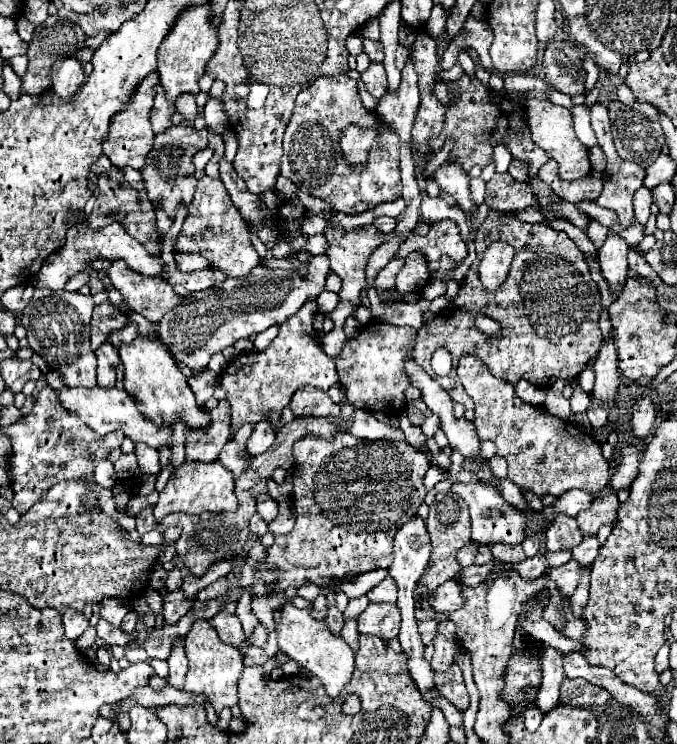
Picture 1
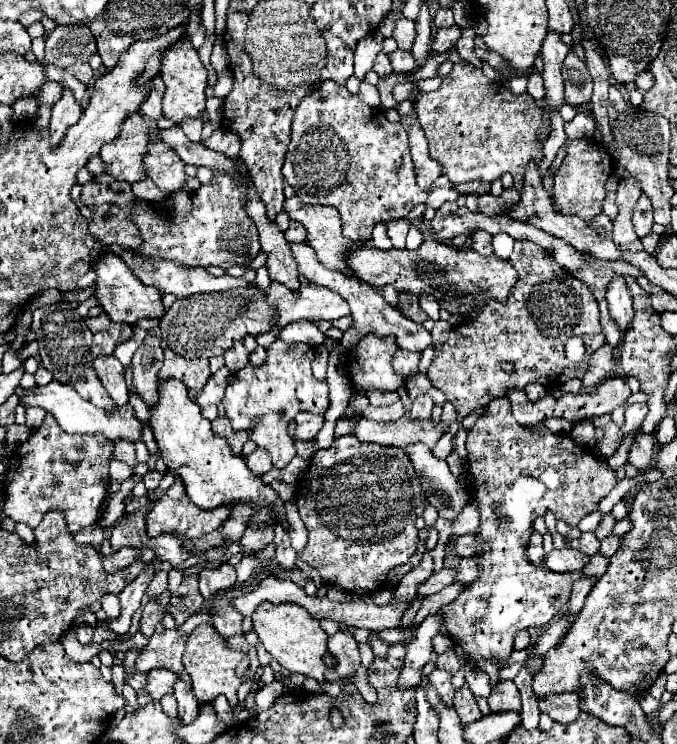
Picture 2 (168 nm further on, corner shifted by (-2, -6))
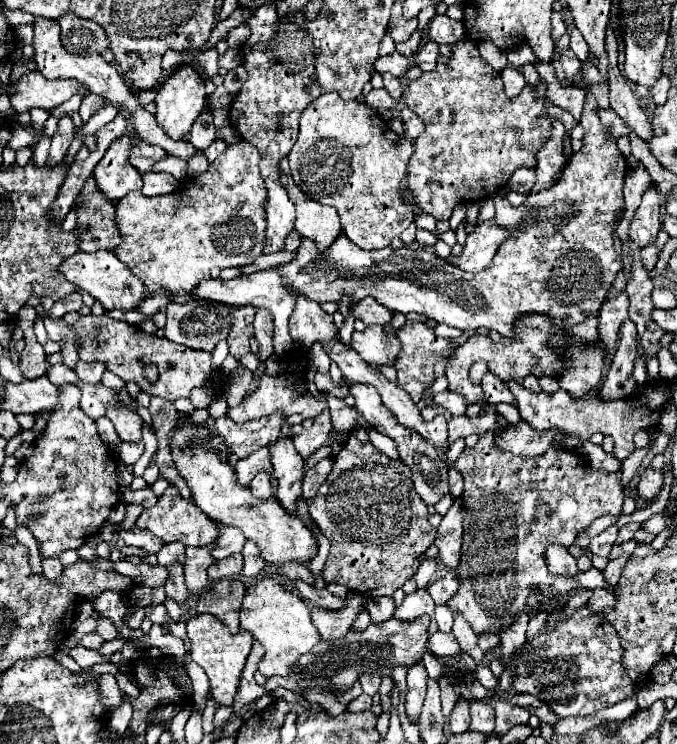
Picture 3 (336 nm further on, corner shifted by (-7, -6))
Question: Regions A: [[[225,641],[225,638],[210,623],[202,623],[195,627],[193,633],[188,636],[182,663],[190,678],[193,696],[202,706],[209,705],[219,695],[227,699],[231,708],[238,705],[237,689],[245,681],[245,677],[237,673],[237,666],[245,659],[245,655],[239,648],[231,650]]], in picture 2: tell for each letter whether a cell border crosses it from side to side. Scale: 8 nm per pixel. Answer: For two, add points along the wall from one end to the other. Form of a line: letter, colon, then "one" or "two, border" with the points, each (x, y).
A: one

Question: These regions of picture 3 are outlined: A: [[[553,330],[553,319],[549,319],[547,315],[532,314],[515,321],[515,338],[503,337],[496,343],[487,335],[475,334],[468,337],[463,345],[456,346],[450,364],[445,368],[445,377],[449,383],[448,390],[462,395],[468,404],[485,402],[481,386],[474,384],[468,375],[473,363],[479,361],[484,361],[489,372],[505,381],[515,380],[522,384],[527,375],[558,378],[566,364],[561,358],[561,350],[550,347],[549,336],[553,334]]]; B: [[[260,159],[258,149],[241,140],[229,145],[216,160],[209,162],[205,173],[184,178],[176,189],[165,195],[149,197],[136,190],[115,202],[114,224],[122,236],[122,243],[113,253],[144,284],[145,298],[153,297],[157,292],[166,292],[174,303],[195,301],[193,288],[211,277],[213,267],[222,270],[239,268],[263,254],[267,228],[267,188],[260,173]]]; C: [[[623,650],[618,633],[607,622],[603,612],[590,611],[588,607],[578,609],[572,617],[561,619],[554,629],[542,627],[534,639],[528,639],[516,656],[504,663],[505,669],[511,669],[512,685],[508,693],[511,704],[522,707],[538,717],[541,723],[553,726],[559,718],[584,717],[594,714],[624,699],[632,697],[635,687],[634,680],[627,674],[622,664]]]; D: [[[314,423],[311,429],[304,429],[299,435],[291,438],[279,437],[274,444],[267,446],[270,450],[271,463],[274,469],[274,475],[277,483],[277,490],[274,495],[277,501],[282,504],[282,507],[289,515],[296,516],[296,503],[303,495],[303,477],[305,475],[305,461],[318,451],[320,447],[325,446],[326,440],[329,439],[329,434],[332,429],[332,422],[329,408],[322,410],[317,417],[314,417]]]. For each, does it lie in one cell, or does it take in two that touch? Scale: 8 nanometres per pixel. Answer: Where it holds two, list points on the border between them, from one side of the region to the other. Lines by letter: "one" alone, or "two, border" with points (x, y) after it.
A: one
B: one
C: two, border (512, 692), (526, 692), (537, 696), (547, 704), (558, 718)
D: two, border (291, 437), (294, 450), (304, 462)

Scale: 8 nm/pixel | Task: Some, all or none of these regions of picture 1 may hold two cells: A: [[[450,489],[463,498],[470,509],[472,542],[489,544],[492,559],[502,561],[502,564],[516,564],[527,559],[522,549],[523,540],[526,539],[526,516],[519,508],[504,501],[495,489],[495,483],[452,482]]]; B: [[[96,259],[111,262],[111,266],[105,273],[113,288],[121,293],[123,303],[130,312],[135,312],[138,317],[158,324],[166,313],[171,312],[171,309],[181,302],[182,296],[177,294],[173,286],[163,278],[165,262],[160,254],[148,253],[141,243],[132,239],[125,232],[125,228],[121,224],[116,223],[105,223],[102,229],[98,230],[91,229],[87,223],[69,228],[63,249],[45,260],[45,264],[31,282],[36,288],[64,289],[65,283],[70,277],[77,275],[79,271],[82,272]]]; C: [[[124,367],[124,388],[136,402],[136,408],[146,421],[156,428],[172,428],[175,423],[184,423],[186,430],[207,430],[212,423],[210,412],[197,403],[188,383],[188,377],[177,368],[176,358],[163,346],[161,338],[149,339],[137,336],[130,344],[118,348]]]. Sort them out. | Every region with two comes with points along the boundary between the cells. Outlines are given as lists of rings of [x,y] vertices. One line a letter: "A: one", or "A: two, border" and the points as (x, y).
A: two, border (489, 544), (491, 542), (502, 542), (521, 546)
B: two, border (111, 262), (119, 258), (129, 268), (145, 276), (162, 277)
C: one

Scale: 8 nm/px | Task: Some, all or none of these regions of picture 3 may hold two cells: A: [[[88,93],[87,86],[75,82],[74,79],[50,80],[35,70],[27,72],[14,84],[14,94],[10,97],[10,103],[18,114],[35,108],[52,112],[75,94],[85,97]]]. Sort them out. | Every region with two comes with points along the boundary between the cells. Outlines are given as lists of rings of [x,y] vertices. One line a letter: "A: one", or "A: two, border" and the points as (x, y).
A: one

